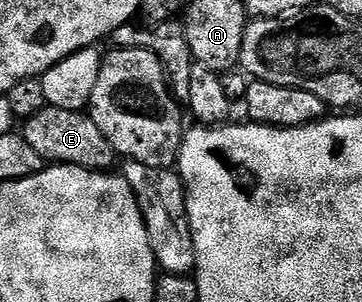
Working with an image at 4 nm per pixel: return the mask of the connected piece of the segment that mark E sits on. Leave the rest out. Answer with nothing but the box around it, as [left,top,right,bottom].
[21,108,117,171]

